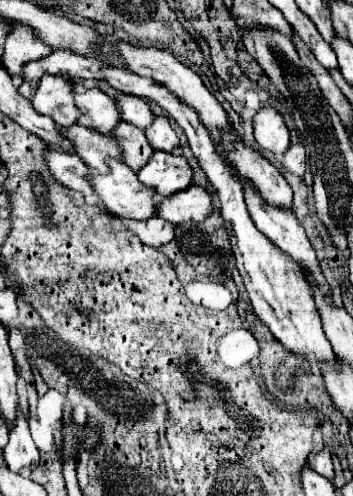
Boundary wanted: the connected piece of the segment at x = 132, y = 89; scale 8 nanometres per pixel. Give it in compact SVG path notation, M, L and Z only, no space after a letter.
M67 49L53 51L51 55L25 65L25 69L23 69L25 81L23 81L19 91L25 97L29 97L31 89L33 89L31 81L39 81L43 75L57 75L57 73L63 75L63 77L103 79L113 89L117 89L121 93L129 93L129 95L137 95L137 97L145 97L149 101L155 101L159 107L163 107L183 127L183 131L189 139L189 145L191 145L195 157L199 159L201 169L207 173L209 181L217 189L217 195L219 195L219 201L221 201L221 215L225 219L225 229L229 231L237 269L239 269L243 283L247 287L255 315L271 329L275 339L279 339L293 353L305 357L307 365L311 365L311 361L309 361L311 355L317 357L315 363L333 361L335 353L329 345L329 339L323 333L321 317L317 313L317 305L315 305L311 287L307 285L303 273L299 271L299 265L289 255L281 253L281 249L277 249L263 233L257 231L257 227L253 225L253 221L249 217L249 211L245 209L243 185L237 181L235 169L231 167L229 161L225 161L225 157L221 157L221 153L217 153L217 145L213 145L213 137L209 137L209 129L205 129L205 125L201 125L201 121L193 113L193 109L189 109L183 101L175 101L175 97L163 85L157 85L157 81L153 81L151 77L141 77L137 73L129 73L129 71L125 71L121 67L113 67L113 65L101 65L101 61L93 61L93 57L81 57L77 53L69 53Z

